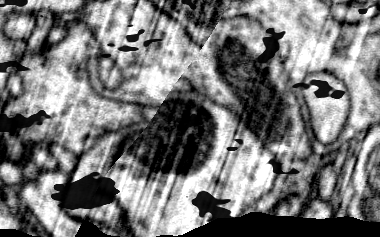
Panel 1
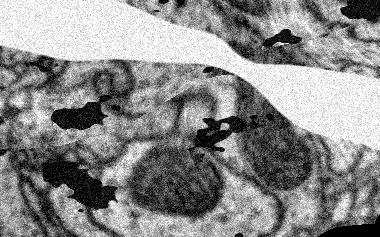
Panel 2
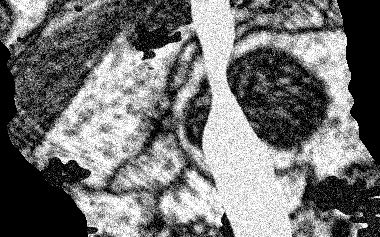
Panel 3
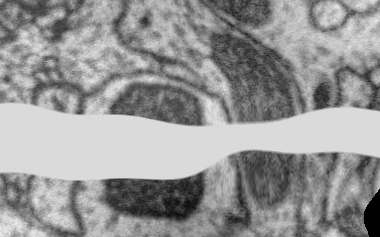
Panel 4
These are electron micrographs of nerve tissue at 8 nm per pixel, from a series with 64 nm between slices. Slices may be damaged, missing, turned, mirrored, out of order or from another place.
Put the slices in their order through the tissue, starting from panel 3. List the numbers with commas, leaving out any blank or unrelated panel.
3, 4, 2, 1

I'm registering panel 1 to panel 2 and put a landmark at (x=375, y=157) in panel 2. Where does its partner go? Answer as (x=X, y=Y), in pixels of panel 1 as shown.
(x=360, y=120)

